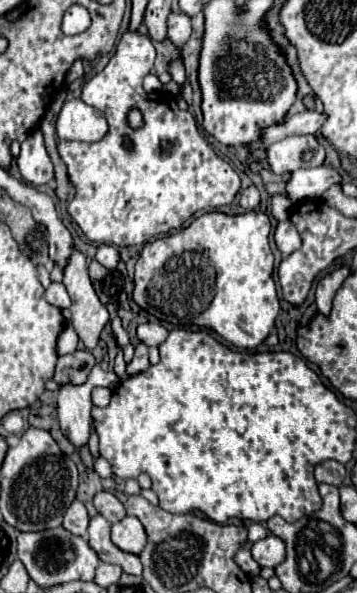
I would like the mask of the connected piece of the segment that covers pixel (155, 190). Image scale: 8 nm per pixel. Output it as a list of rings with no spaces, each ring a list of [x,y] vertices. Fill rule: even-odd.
[[[126,31],[108,65],[84,85],[80,97],[86,105],[96,105],[96,109],[106,115],[108,133],[96,143],[58,141],[58,153],[66,163],[68,179],[76,189],[74,199],[68,203],[68,213],[80,225],[82,233],[94,243],[116,247],[146,243],[152,237],[180,229],[198,211],[214,211],[222,205],[230,205],[240,191],[238,173],[210,149],[208,141],[198,131],[194,117],[188,111],[178,109],[176,97],[168,91],[146,93],[142,89],[142,79],[152,71],[154,59],[156,49],[152,39],[140,35],[138,31]],[[132,109],[138,109],[144,117],[144,125],[140,129],[132,129],[128,125],[128,111]],[[124,137],[134,141],[130,151],[122,147]]]

